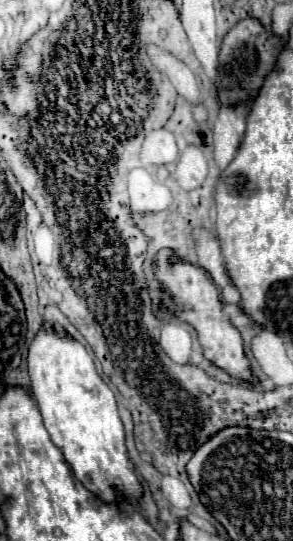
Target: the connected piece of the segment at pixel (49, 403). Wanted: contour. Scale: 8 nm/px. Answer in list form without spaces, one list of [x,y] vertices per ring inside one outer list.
[[[41,327],[29,345],[29,377],[43,425],[51,441],[63,451],[73,475],[105,501],[115,499],[115,489],[127,499],[137,499],[141,495],[141,485],[129,465],[115,395],[99,377],[87,349],[67,333],[59,335],[57,331]]]

